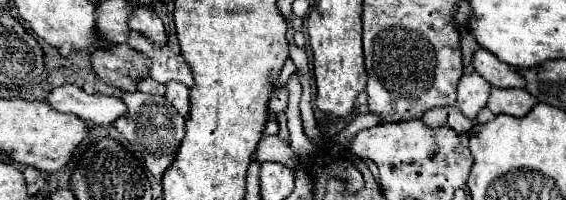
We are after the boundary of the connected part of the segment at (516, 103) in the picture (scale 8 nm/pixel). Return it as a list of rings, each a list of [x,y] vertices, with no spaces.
[[[492,89],[488,107],[494,115],[512,115],[524,117],[538,101],[526,89]]]

